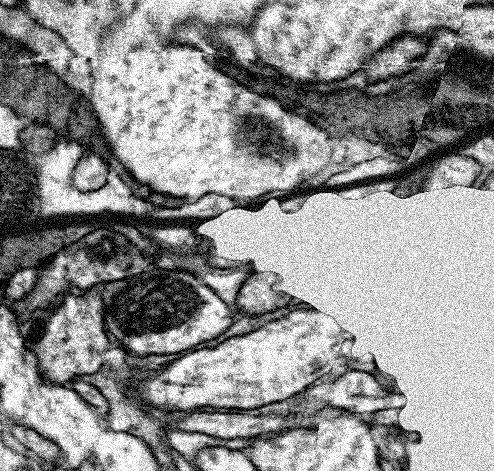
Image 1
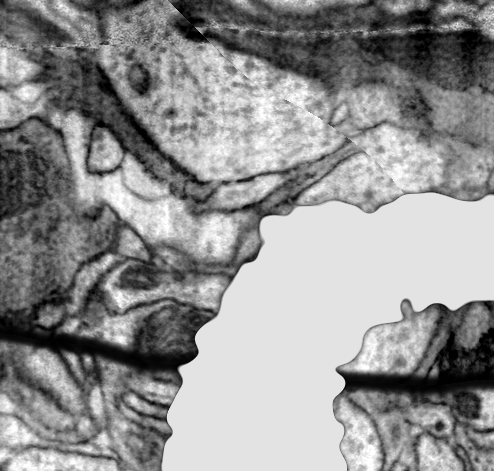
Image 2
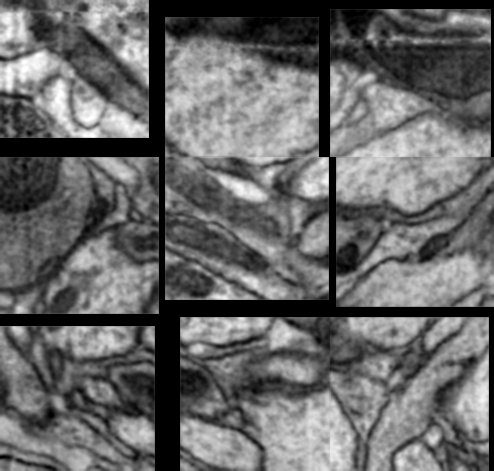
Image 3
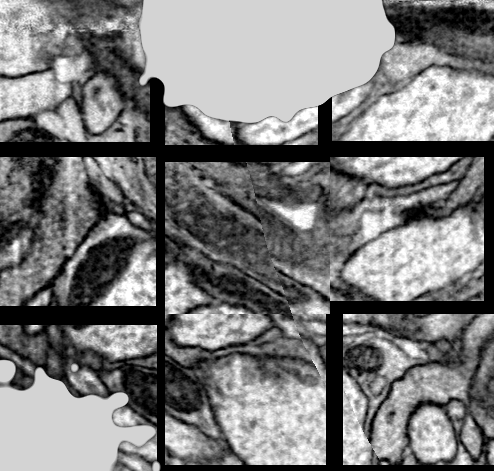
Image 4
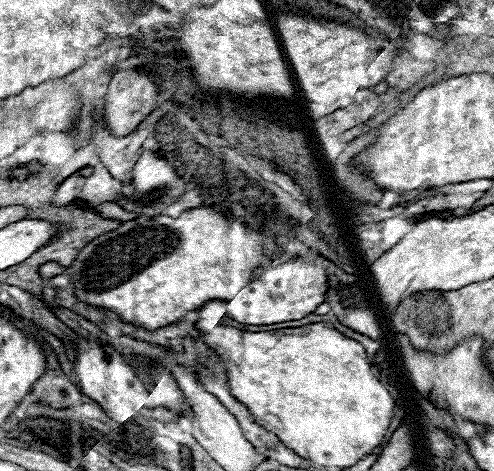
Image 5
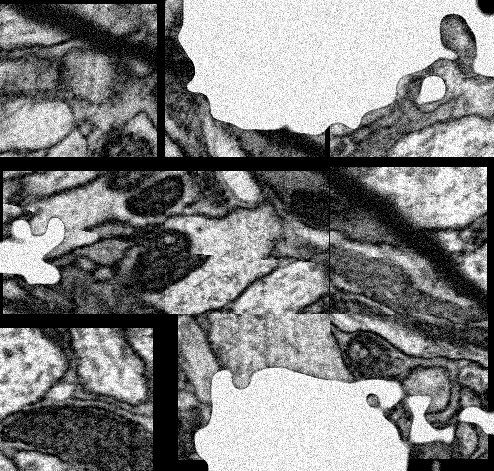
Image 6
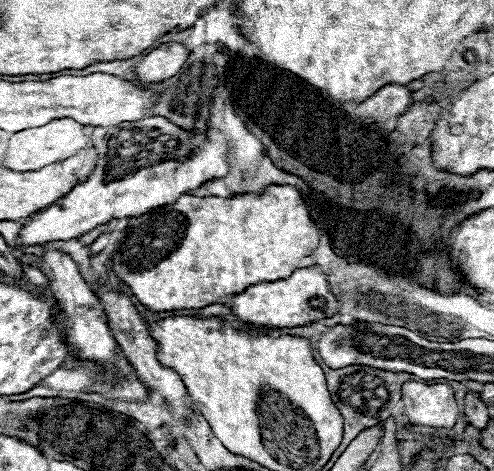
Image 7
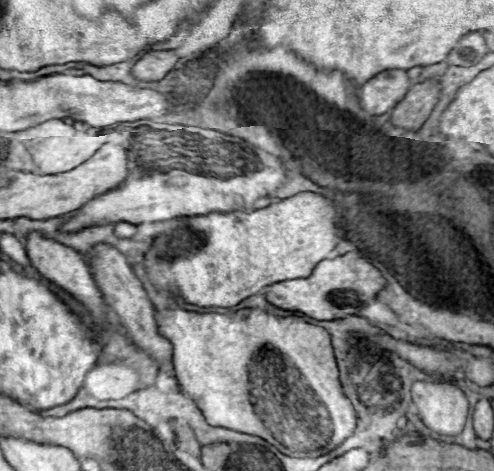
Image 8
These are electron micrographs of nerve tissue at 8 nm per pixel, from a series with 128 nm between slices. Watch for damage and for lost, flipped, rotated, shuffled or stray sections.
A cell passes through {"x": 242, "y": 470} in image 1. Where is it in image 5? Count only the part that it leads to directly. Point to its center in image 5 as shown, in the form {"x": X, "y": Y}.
{"x": 101, "y": 373}

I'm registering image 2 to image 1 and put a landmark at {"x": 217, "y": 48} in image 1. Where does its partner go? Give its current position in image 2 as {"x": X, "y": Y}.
{"x": 210, "y": 22}

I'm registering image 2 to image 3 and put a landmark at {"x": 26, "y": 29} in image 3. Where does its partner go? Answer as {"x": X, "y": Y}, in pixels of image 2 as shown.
{"x": 50, "y": 65}

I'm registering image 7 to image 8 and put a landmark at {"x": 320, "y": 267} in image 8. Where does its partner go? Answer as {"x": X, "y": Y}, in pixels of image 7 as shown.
{"x": 308, "y": 270}

